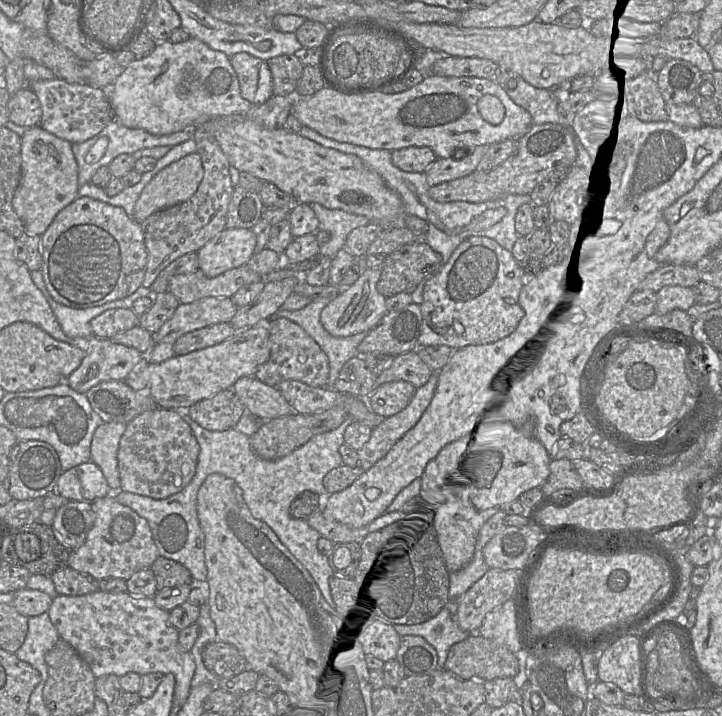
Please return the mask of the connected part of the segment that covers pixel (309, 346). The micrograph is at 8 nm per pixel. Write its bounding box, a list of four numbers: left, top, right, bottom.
[254,318,329,387]

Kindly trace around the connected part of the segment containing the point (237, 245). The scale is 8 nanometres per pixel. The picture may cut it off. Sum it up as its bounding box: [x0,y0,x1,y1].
[198,228,255,277]

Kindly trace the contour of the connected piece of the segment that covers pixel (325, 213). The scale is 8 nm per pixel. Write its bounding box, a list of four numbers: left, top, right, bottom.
[309,203,370,258]

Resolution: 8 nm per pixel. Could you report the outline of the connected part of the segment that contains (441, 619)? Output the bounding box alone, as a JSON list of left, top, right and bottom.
[393,600,471,669]

